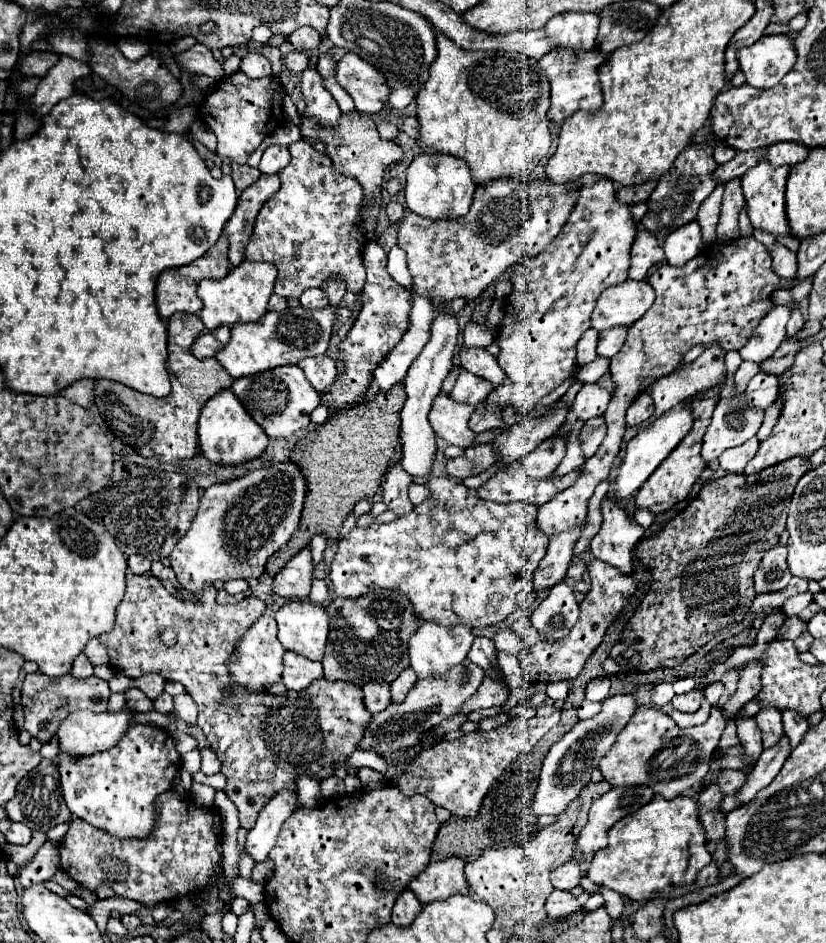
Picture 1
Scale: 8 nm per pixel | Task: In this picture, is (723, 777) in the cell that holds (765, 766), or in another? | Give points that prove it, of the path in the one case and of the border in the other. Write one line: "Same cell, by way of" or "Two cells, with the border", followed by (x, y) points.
Two cells, with the border (732, 798), (734, 793), (746, 782), (747, 774)

